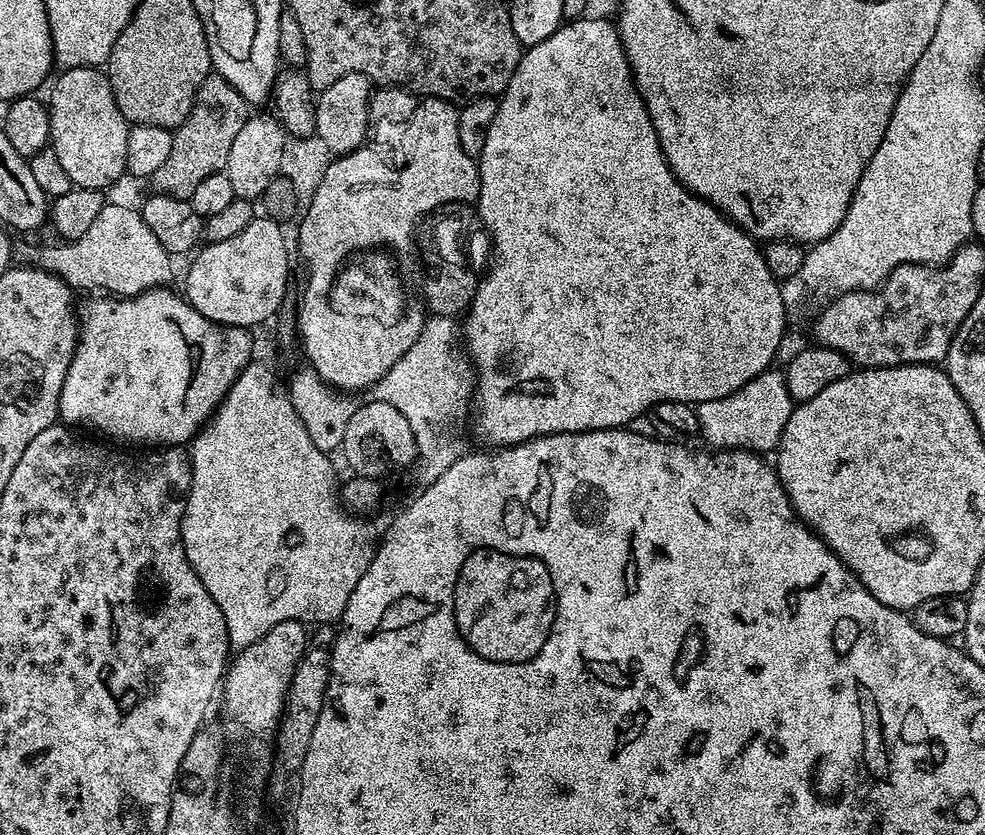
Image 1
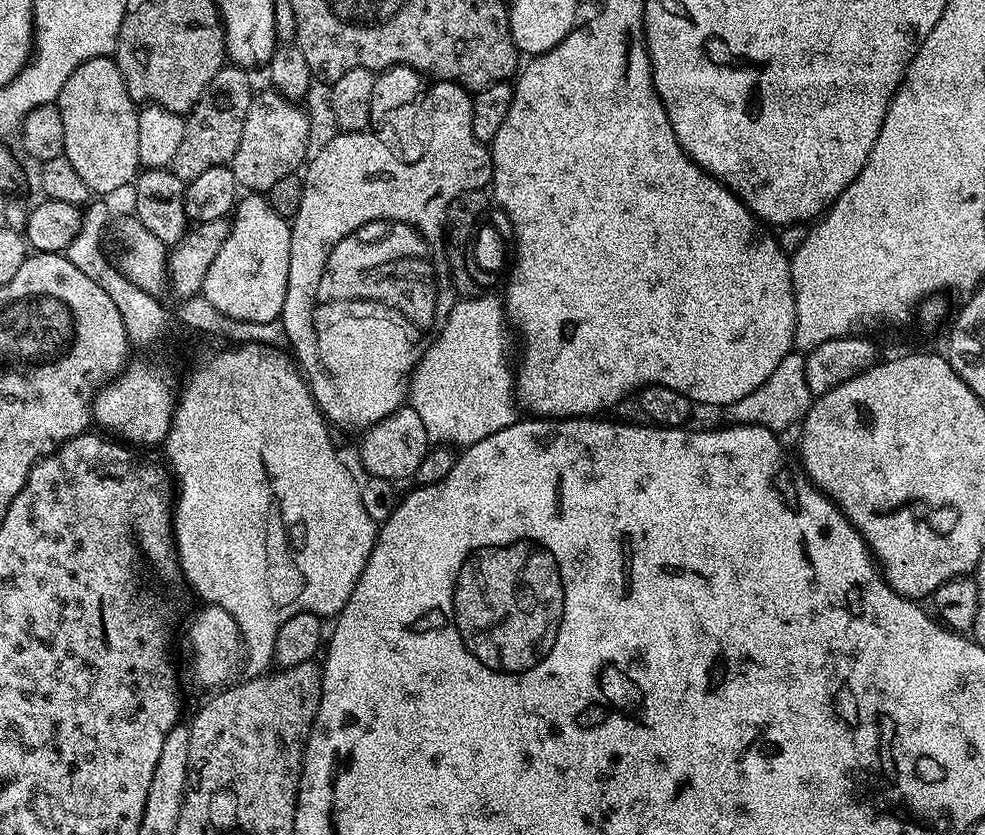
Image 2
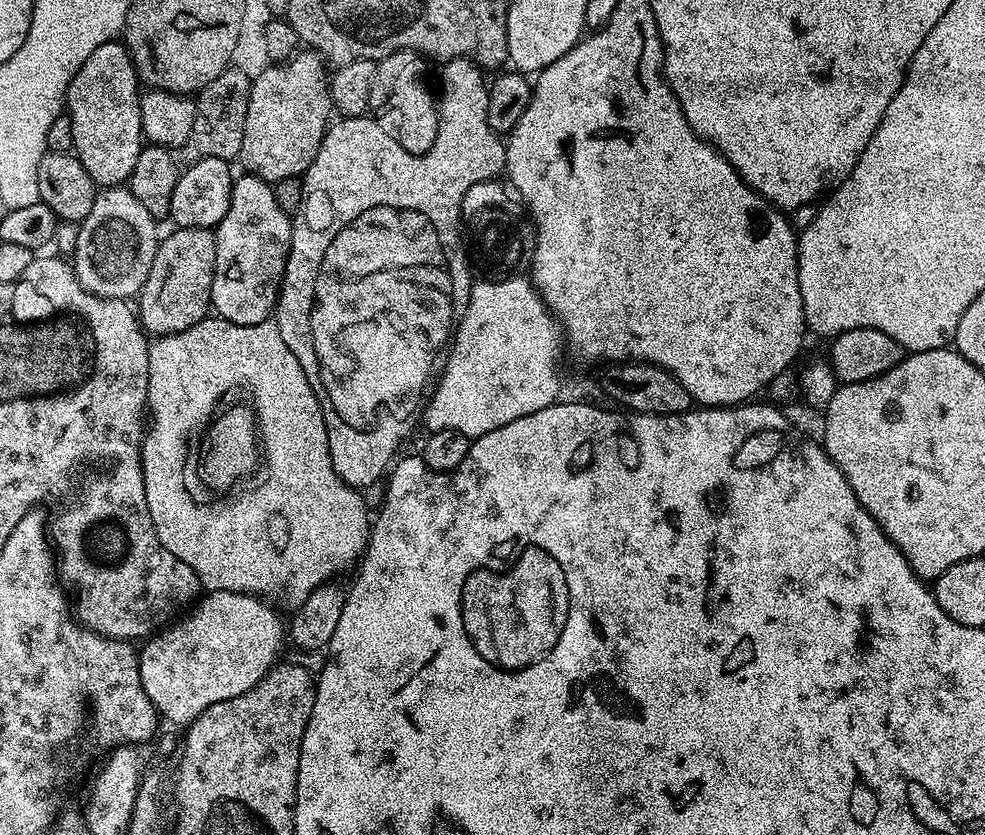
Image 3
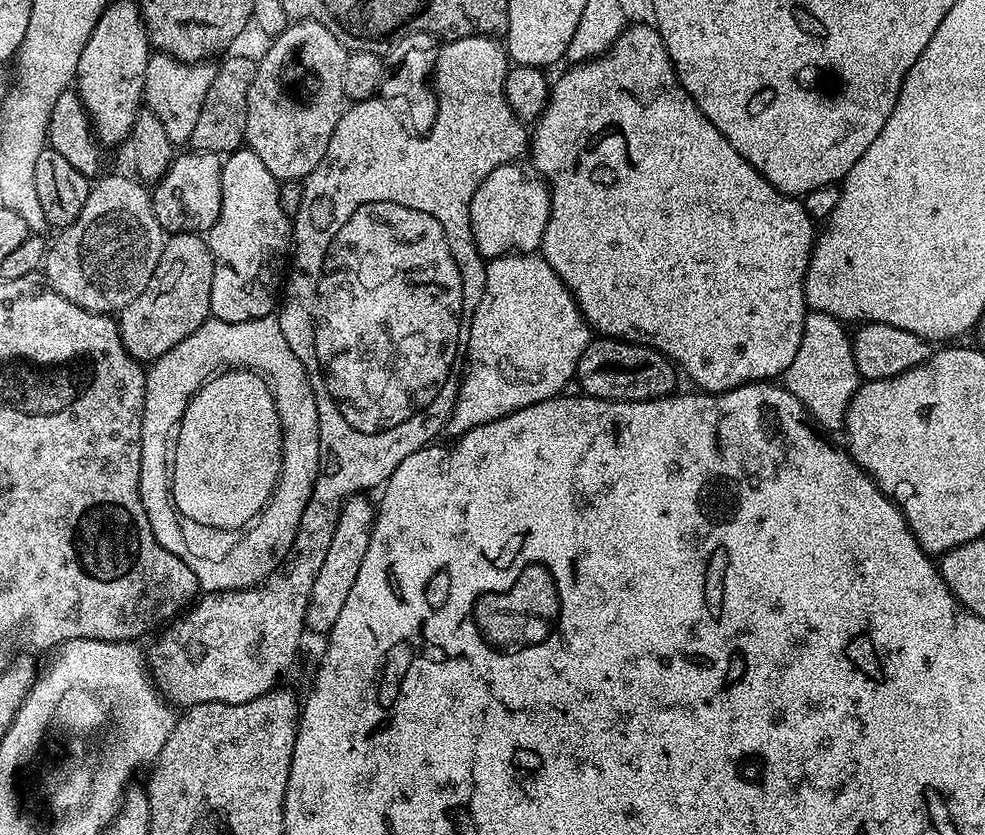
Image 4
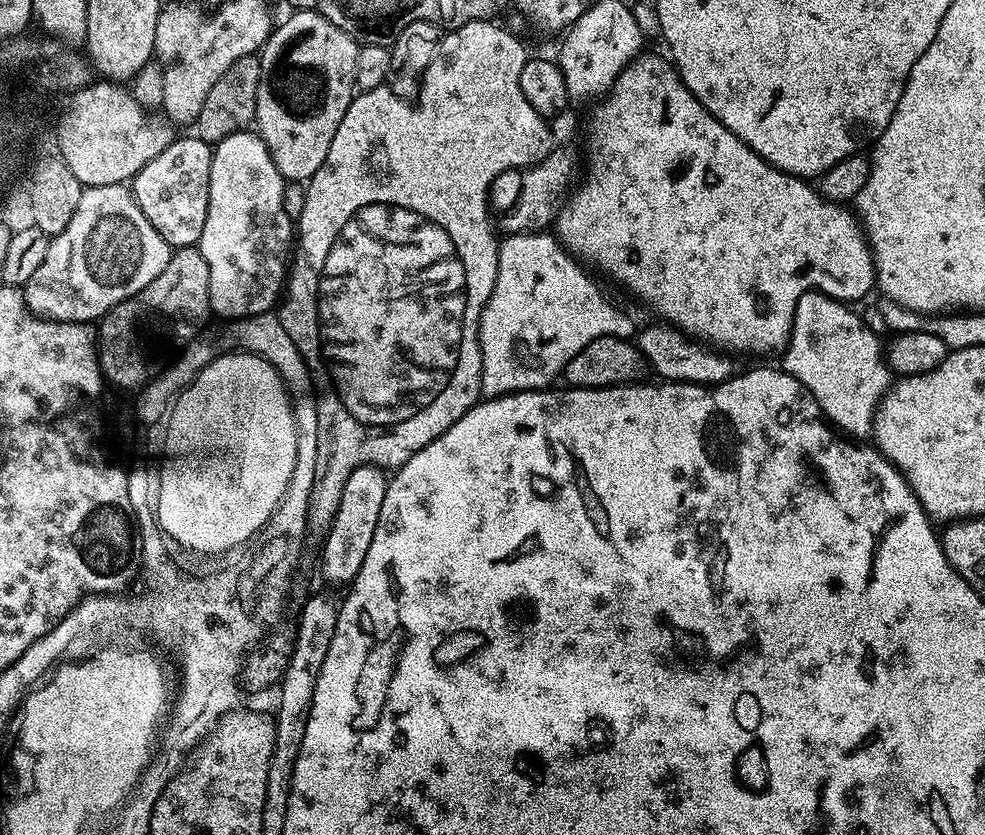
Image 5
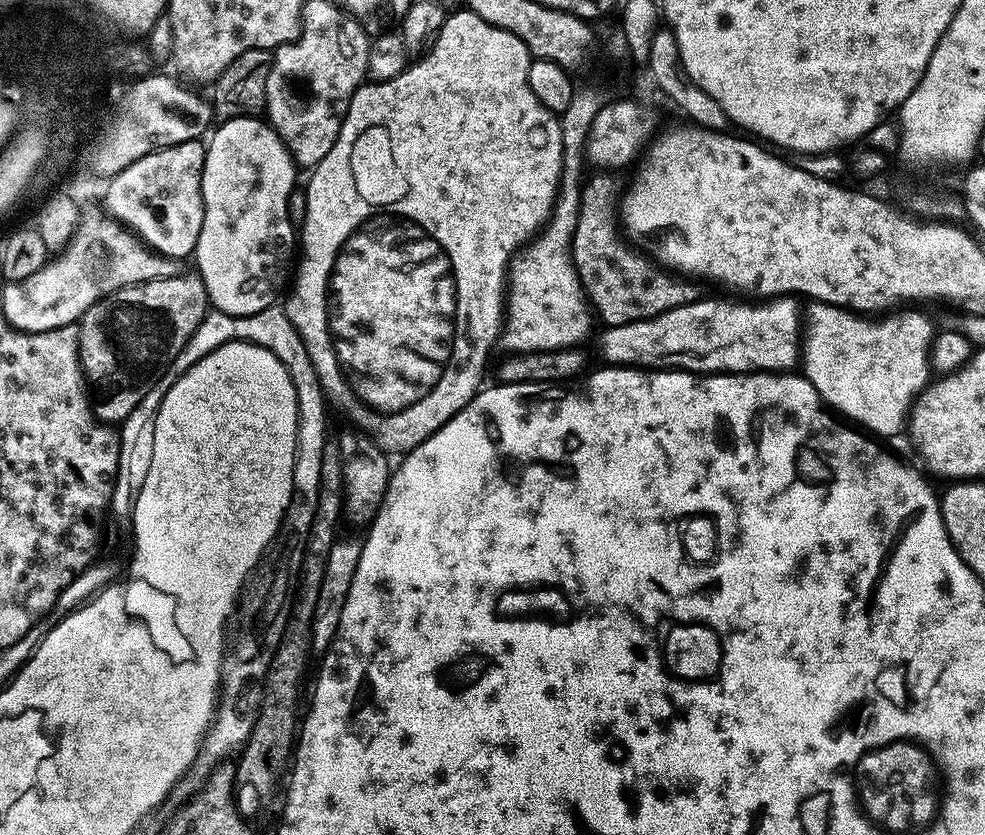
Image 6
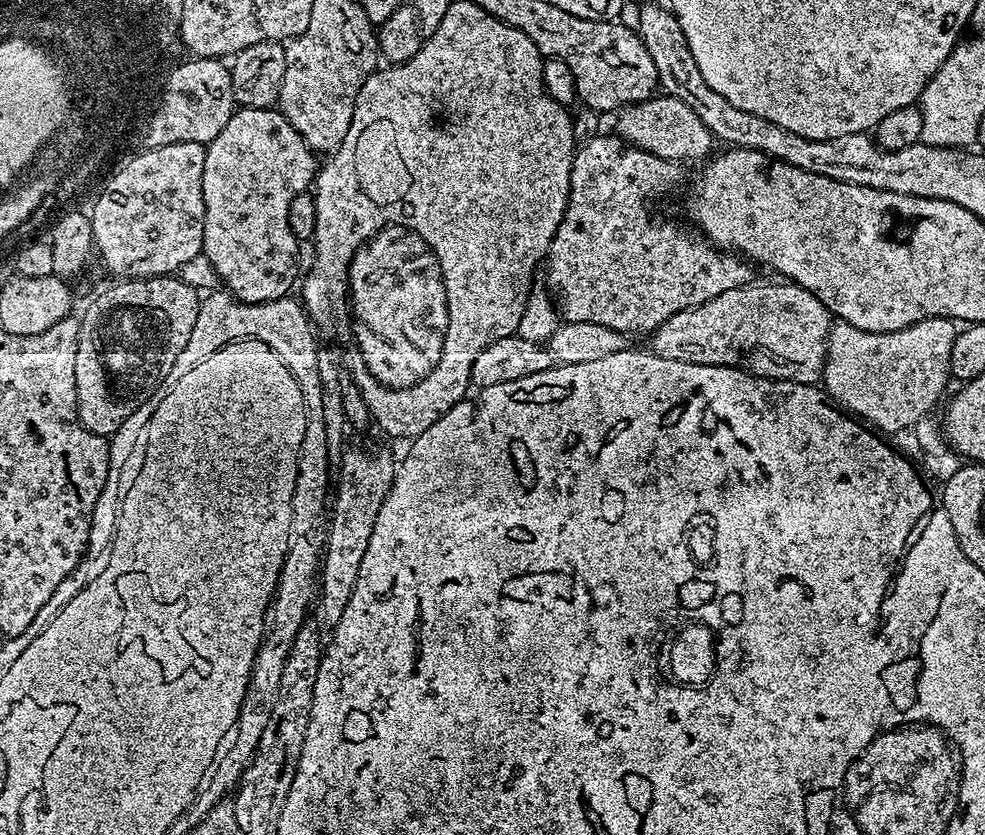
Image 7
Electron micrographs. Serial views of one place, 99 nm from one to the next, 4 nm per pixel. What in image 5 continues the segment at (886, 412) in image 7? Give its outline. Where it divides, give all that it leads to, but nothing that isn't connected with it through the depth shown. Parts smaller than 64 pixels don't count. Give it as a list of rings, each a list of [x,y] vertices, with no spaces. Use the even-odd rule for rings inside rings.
[[[804,292],[795,304],[782,368],[806,386],[833,427],[862,440],[871,435],[876,408],[891,385],[892,372],[879,338],[849,308],[823,292]]]

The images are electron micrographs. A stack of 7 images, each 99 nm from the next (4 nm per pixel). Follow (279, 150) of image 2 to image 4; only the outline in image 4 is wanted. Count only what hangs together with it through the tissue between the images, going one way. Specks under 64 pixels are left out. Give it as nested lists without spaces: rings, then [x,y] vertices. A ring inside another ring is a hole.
[[[297,20],[289,23],[288,29],[280,36],[275,37],[271,41],[272,44],[264,52],[264,57],[259,57],[256,65],[256,73],[250,82],[250,90],[246,98],[246,134],[244,135],[244,144],[254,154],[258,154],[258,158],[262,158],[262,163],[266,166],[266,170],[270,170],[270,174],[274,174],[274,178],[278,181],[286,180],[303,180],[320,165],[322,158],[326,154],[326,146],[330,146],[330,138],[334,134],[334,130],[338,126],[338,118],[342,118],[346,107],[346,97],[344,95],[344,87],[342,86],[342,77],[346,71],[346,58],[349,49],[345,48],[342,42],[338,42],[338,38],[334,38],[334,34],[330,34],[330,30],[326,30],[326,26],[322,26],[313,20]]]

